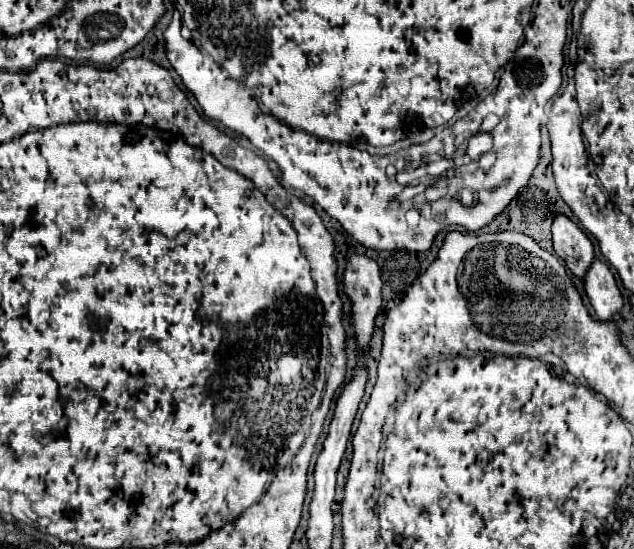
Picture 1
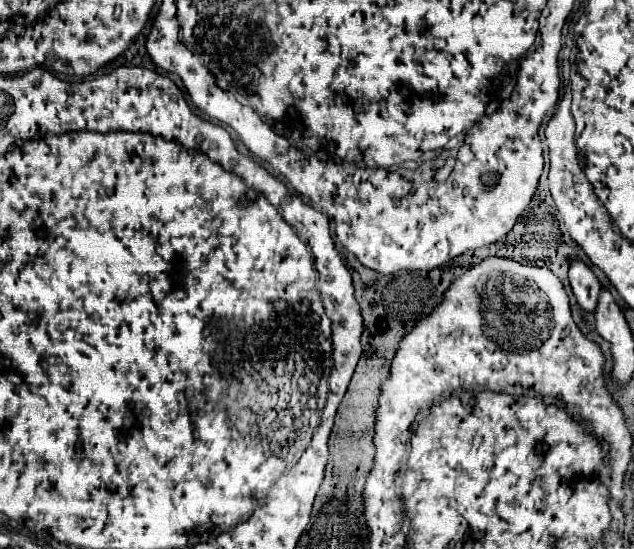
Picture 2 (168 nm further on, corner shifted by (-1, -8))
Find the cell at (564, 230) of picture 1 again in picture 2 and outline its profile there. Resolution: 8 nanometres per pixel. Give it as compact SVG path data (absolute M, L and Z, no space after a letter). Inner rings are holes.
M580 260L570 262L570 286L580 308L586 312L594 312L598 306L598 294L602 286L594 272Z

